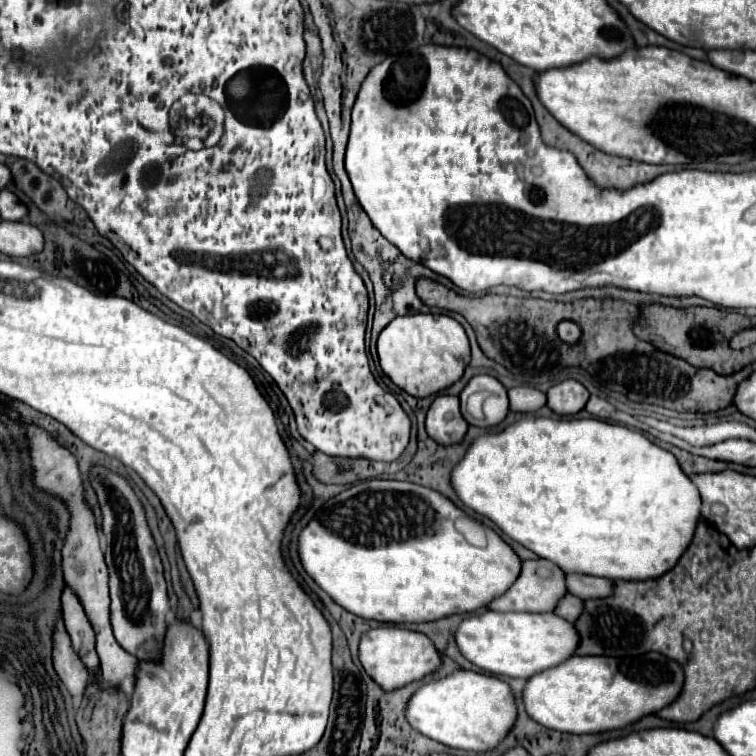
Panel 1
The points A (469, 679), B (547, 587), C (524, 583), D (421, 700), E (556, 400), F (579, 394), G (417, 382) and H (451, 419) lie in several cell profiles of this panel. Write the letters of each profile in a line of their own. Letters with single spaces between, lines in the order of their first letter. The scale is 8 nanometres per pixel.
A D
B C
E F
G
H

